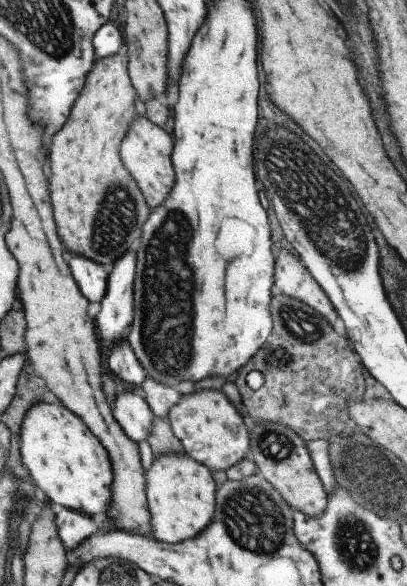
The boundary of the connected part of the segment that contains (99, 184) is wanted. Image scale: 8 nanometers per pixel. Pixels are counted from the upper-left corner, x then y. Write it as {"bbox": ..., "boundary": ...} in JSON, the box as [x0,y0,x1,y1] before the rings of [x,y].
{"bbox":[48,53,151,267],"boundary":[[[118,53],[97,59],[88,73],[86,85],[76,98],[68,121],[49,143],[50,175],[48,189],[57,233],[65,251],[82,255],[100,265],[111,267],[119,257],[126,254],[130,245],[142,235],[142,225],[148,221],[151,209],[138,184],[120,159],[120,145],[128,127],[136,119],[136,90],[127,70],[128,57]]]}

